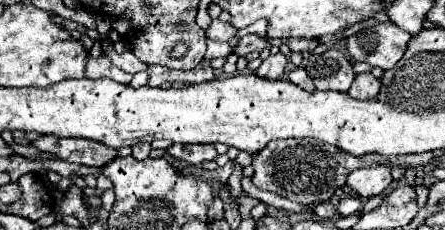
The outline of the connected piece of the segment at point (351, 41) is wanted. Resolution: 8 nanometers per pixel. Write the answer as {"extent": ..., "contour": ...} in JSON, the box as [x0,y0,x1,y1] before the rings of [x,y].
{"extent":[347,21,411,71],"contour":[[[391,21],[373,23],[347,37],[347,51],[353,61],[365,61],[387,71],[403,57],[409,39],[411,35]]]}

